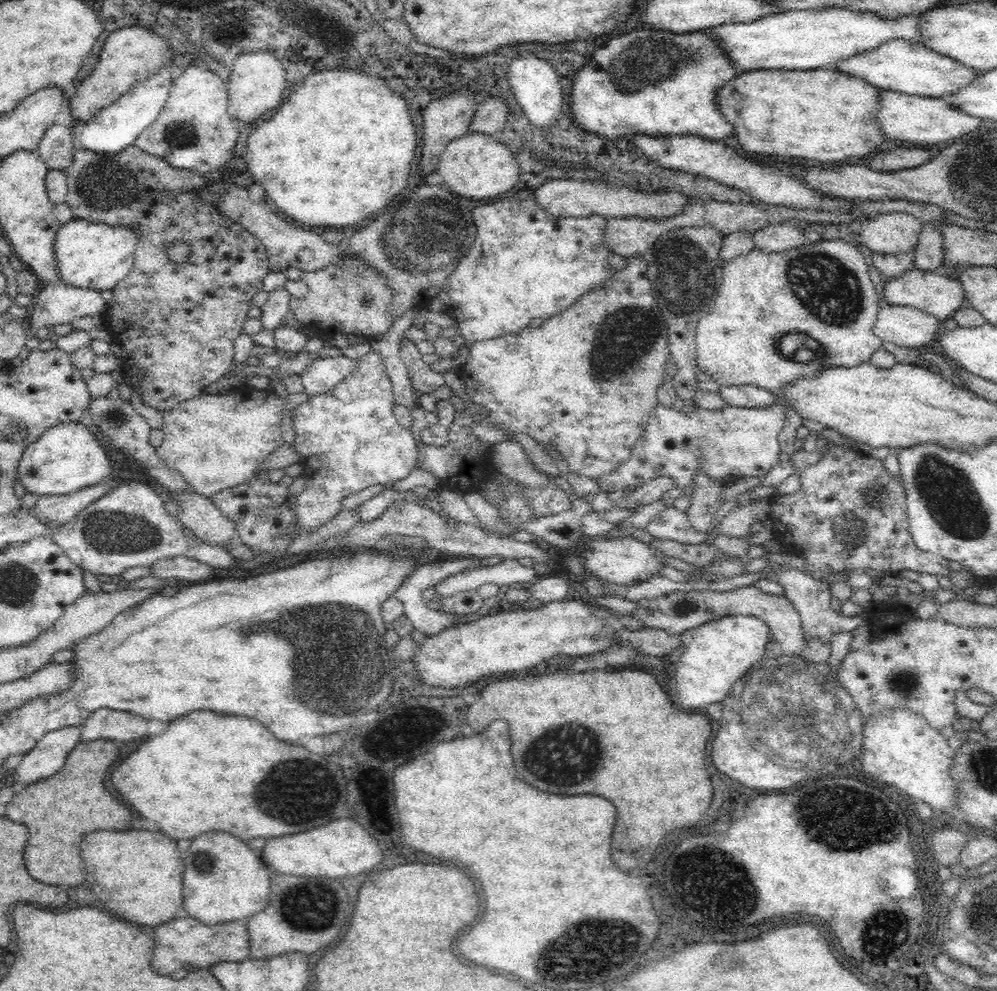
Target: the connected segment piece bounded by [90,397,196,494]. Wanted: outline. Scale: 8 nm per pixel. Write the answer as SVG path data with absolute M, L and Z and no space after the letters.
M98 397L90 402L90 414L92 415L91 428L97 432L99 438L115 448L120 448L120 452L124 452L128 458L134 458L140 468L144 468L148 474L151 474L172 493L196 493L195 488L184 478L183 474L168 468L162 460L159 459L157 451L149 444L148 436L150 436L150 425L140 416L128 401L123 399L114 401L107 397Z

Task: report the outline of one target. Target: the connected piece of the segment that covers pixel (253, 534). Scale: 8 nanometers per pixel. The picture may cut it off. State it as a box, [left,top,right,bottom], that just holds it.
[210,473,300,560]

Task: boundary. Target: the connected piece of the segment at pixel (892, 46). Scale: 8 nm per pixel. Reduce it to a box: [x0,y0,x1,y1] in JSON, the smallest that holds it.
[836,39,981,98]

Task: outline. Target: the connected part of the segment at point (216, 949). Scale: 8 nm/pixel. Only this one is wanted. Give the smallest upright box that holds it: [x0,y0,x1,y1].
[152,918,250,974]

